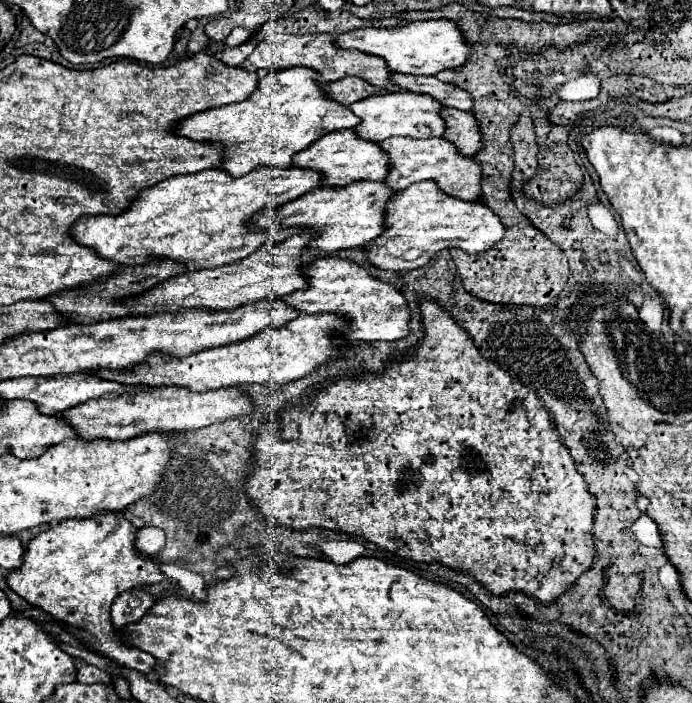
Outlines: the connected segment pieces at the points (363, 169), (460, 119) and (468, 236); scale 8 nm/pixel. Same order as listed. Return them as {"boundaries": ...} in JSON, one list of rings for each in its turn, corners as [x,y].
{"boundaries":[[[[342,130],[326,134],[316,140],[312,146],[302,150],[292,160],[294,168],[308,168],[322,174],[322,186],[348,186],[358,180],[374,180],[380,182],[384,174],[388,174],[388,158],[380,154],[380,146],[368,140],[362,140],[354,134],[354,130]]],[[[442,108],[440,116],[446,124],[444,138],[452,142],[462,156],[474,156],[476,150],[480,150],[480,128],[476,126],[476,118],[456,108]]],[[[434,182],[410,184],[408,188],[396,192],[386,202],[384,232],[366,246],[368,262],[380,270],[404,272],[414,270],[430,262],[430,258],[444,248],[462,248],[468,254],[478,254],[488,250],[492,244],[500,242],[504,236],[504,226],[484,206],[482,202],[460,202],[458,198],[448,198],[440,194]]]]}

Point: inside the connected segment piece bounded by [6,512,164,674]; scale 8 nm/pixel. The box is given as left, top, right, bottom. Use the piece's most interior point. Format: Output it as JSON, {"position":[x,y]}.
{"position":[73,571]}

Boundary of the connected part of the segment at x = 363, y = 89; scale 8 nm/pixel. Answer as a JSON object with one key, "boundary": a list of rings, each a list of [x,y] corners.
{"boundary":[[[342,78],[332,84],[324,84],[322,90],[324,90],[326,98],[336,100],[342,106],[350,106],[358,100],[364,100],[364,98],[370,98],[372,94],[382,92],[376,86],[368,86],[368,82],[364,82],[362,78]]]}

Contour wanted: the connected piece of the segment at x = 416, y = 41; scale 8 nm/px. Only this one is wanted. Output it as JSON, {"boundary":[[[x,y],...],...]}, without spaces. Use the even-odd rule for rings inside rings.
{"boundary":[[[426,20],[410,22],[402,28],[356,28],[336,38],[336,48],[352,48],[364,54],[380,56],[386,60],[390,72],[434,76],[446,68],[458,68],[470,54],[470,46],[464,42],[462,32],[452,20]]]}

